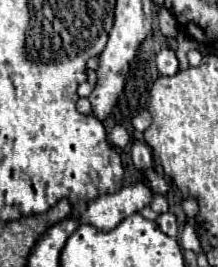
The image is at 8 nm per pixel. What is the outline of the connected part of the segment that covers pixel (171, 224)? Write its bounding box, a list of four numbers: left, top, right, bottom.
[157,213,177,237]

